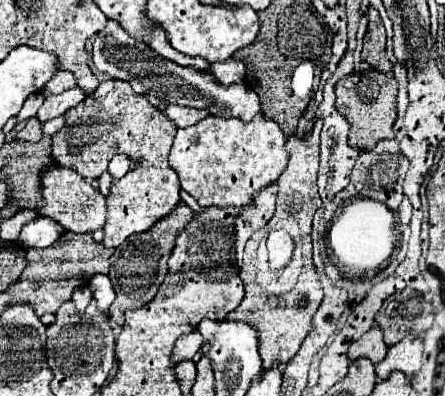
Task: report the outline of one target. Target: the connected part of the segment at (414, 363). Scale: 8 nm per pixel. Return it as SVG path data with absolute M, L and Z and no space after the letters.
M406 336L398 344L388 348L386 358L376 364L378 380L386 380L394 370L404 372L408 378L418 374L422 366L422 340L418 336Z

